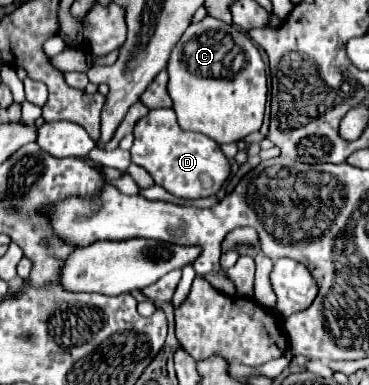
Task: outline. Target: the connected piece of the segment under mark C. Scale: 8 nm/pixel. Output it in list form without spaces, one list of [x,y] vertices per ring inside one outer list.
[[[207,16],[201,22],[191,24],[173,48],[171,58],[167,62],[167,72],[169,72],[167,92],[173,100],[173,110],[183,130],[201,132],[215,140],[217,144],[229,144],[261,128],[267,102],[265,64],[259,54],[259,48],[253,44],[249,34],[237,28],[235,24],[225,24],[213,16]]]

